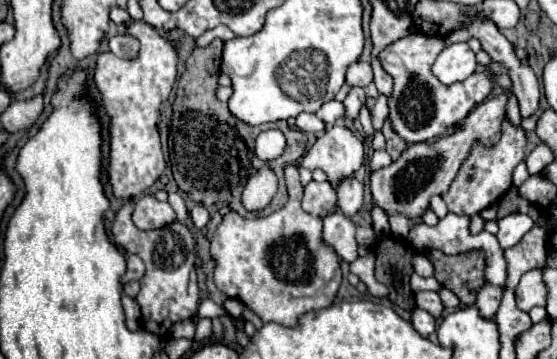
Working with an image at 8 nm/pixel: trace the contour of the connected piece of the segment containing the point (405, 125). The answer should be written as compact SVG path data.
M422 33L402 37L380 51L382 69L394 79L394 93L388 99L390 121L394 131L408 143L420 143L450 133L480 101L484 101L494 85L492 75L488 73L474 73L462 83L442 85L430 71L440 51L442 39Z

